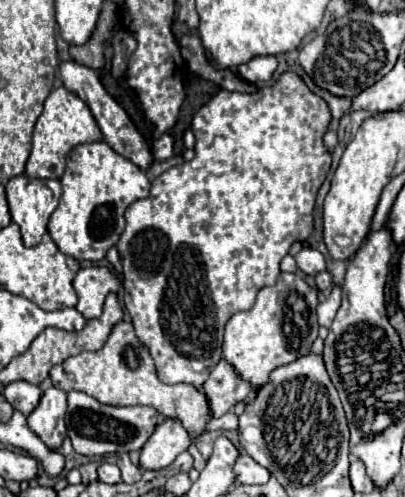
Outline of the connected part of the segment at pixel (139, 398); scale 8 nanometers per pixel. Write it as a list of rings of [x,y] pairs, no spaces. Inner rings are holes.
[[[118,322],[112,328],[108,342],[96,352],[82,352],[56,364],[50,370],[52,384],[64,392],[82,390],[88,396],[96,398],[102,404],[112,406],[152,406],[166,418],[178,418],[192,438],[198,438],[206,432],[206,424],[210,422],[210,402],[206,400],[204,390],[194,388],[192,384],[164,384],[156,374],[154,360],[150,350],[138,340],[134,334],[134,326],[130,322]]]

